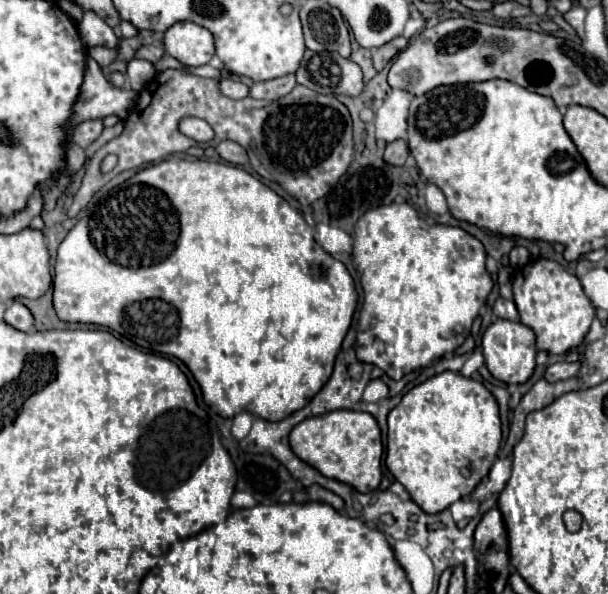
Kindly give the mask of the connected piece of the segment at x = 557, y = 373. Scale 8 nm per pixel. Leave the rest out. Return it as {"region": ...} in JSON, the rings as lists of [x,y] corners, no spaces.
{"region":[[[555,362],[547,368],[545,372],[545,380],[547,382],[559,382],[559,380],[567,380],[573,378],[581,368],[581,362]]]}

